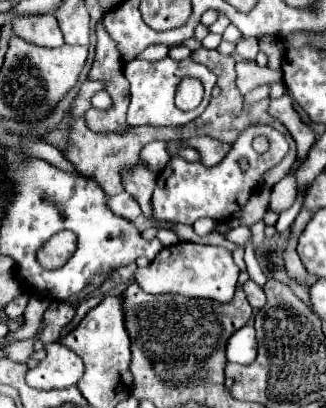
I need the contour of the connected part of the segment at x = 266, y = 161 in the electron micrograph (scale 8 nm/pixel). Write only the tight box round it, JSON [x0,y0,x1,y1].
[152,126,288,224]

